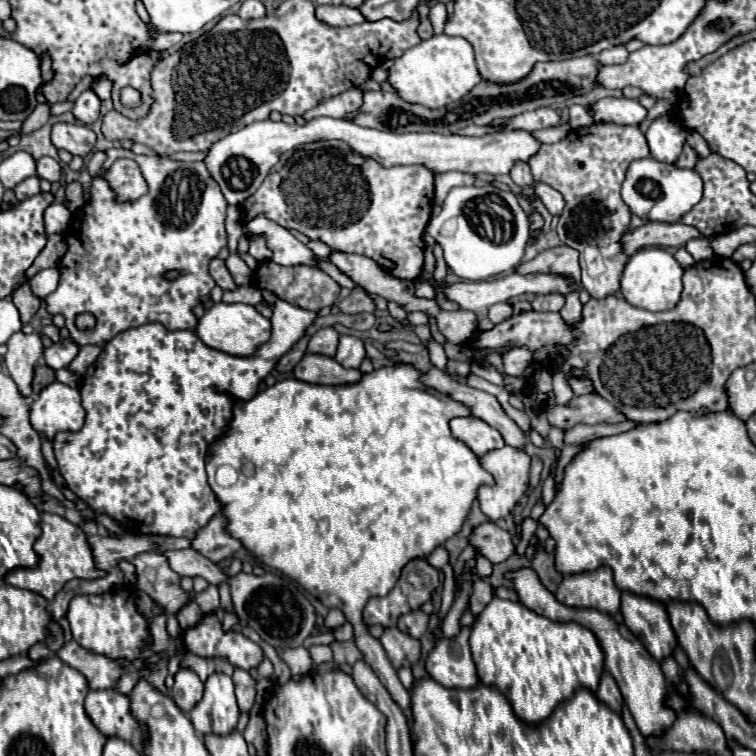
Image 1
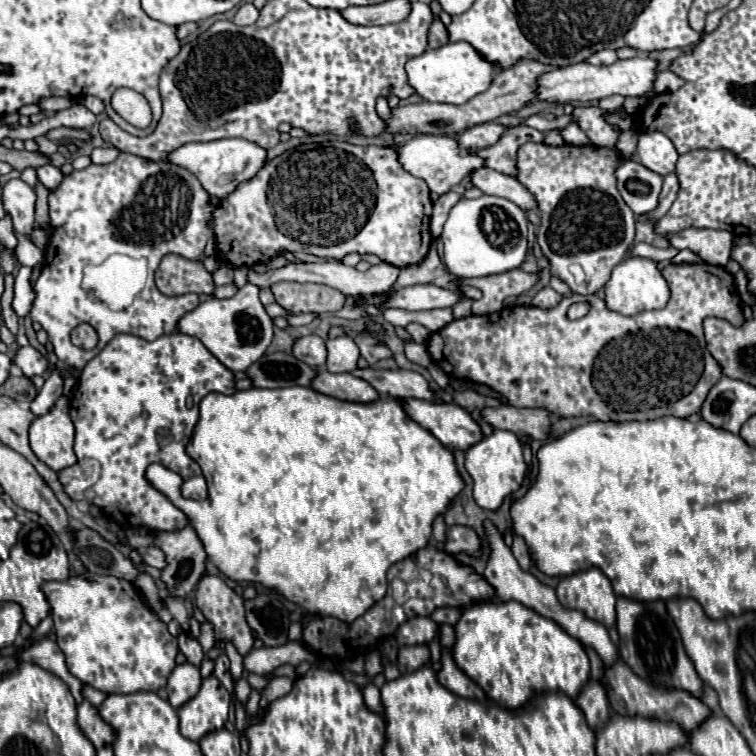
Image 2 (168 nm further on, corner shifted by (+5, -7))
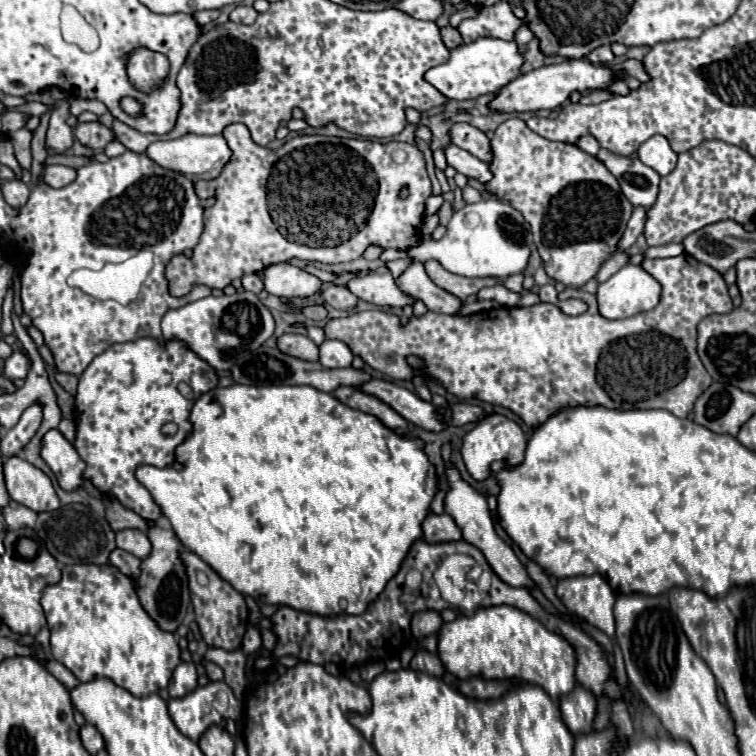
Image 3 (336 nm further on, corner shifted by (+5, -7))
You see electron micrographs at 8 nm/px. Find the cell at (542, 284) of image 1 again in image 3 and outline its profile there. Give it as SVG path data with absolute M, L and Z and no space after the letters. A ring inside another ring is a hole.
M371 272L361 278L351 278L347 282L347 288L359 298L373 302L377 306L389 306L389 308L403 308L405 304L413 304L415 300L399 290L399 286L393 282L391 274L379 274Z

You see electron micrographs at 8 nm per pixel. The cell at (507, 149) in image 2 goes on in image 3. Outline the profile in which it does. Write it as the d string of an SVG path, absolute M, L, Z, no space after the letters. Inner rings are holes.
M457 122L449 128L449 136L451 136L451 142L467 152L471 152L473 156L477 156L479 160L483 162L491 162L491 148L489 148L489 138L477 130L475 126L471 124L465 124L465 122Z

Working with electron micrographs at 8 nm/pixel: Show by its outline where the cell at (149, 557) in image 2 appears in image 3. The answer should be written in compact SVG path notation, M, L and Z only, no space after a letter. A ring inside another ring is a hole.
M121 530L121 532L117 532L117 546L131 552L137 558L145 558L151 552L149 538L141 530Z

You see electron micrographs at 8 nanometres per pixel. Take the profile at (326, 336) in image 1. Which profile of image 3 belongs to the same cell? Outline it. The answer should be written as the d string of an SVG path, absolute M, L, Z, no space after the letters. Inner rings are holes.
M283 334L277 338L277 348L289 356L315 362L319 360L319 348L313 344L311 338L301 334Z

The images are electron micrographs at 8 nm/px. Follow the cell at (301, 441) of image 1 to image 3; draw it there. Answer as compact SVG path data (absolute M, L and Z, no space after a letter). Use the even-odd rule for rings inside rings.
M233 384L233 386L227 386L227 388L213 388L205 394L201 394L195 402L193 402L193 408L191 408L191 414L189 414L189 422L191 422L191 434L177 446L175 450L175 460L181 464L181 470L173 468L173 466L165 466L165 468L155 468L155 466L139 466L135 470L135 476L137 480L151 492L153 500L157 502L157 506L161 508L161 514L171 522L173 526L173 532L177 532L177 538L181 540L181 544L195 552L203 562L207 562L225 582L229 582L233 588L237 588L241 594L247 594L247 596L253 596L253 598L261 598L265 600L267 604L281 604L281 606L289 606L289 608L295 608L295 610L301 610L301 612L311 612L311 614L319 614L319 616L337 616L337 614L361 614L365 612L365 608L383 592L385 584L389 582L389 578L393 578L409 550L409 546L421 538L421 522L425 520L425 516L429 514L429 504L437 492L437 482L435 482L435 466L429 462L429 458L425 456L423 452L423 442L413 438L413 436L399 436L395 434L393 430L389 430L387 426L381 424L381 420L377 420L375 416L371 414L365 414L361 410L353 410L345 404L341 404L333 394L327 394L327 392L321 392L321 390L315 390L311 386L245 386L245 384Z

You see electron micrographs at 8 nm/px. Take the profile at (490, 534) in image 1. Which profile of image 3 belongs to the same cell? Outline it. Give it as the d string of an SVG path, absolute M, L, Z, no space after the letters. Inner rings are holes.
M429 512L421 524L423 540L429 544L461 540L461 530L455 526L455 520L449 514L433 514Z

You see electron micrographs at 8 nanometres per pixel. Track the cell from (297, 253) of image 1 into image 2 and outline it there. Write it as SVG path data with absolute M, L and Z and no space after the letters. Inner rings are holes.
M327 260L327 262L289 262L287 266L283 268L277 268L277 270L269 270L265 274L255 274L253 270L249 270L249 282L261 286L261 288L267 288L275 282L281 282L281 280L295 280L295 282L315 282L315 284L325 284L325 286L331 286L339 292L343 292L345 296L359 296L359 294L375 294L375 292L385 292L393 286L395 278L399 274L399 268L397 266L391 266L391 264L377 264L377 266L371 266L367 272L359 272L357 268L351 268L351 266L345 266L337 260Z

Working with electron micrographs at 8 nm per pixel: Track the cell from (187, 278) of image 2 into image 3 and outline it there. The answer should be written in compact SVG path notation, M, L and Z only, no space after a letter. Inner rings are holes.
M229 124L225 126L223 138L227 140L231 152L233 152L233 160L229 160L229 164L225 164L225 168L221 170L221 176L217 176L217 180L197 180L195 182L195 192L201 200L205 200L207 196L215 196L217 202L215 206L205 210L205 230L201 234L201 240L195 248L193 258L185 258L185 256L175 256L169 266L167 266L167 280L169 280L169 292L173 296L183 296L191 290L193 284L205 284L209 288L225 288L229 286L235 278L243 278L245 274L253 274L253 272L261 272L271 264L279 264L279 262L287 262L291 258L297 260L305 260L305 262L321 262L321 264L339 264L339 262L351 262L363 256L365 248L369 244L379 244L383 248L397 248L397 250L407 250L411 246L417 246L419 242L419 232L421 232L421 222L423 222L423 210L425 210L425 200L431 196L431 182L427 176L427 168L425 168L425 158L423 152L413 146L413 144L405 144L405 142L379 142L379 140L363 140L363 138L335 138L335 136L295 136L289 142L285 142L281 148L277 150L269 150L263 146L253 144L249 130L245 128L245 124ZM401 186L409 186L409 196L403 200L399 198L399 190Z

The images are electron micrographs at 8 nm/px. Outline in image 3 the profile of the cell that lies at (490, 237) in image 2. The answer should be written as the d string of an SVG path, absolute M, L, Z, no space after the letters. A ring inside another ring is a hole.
M481 200L457 210L441 240L422 240L416 247L407 250L407 255L414 262L437 260L453 274L469 278L493 276L503 280L511 274L521 274L527 268L531 244L531 228L515 208L499 200Z

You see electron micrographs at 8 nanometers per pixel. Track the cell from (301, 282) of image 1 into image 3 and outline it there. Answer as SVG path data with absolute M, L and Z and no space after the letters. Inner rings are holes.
M329 286L321 292L321 296L327 304L331 304L333 308L345 310L345 312L351 312L359 302L357 296L353 296L345 286Z

